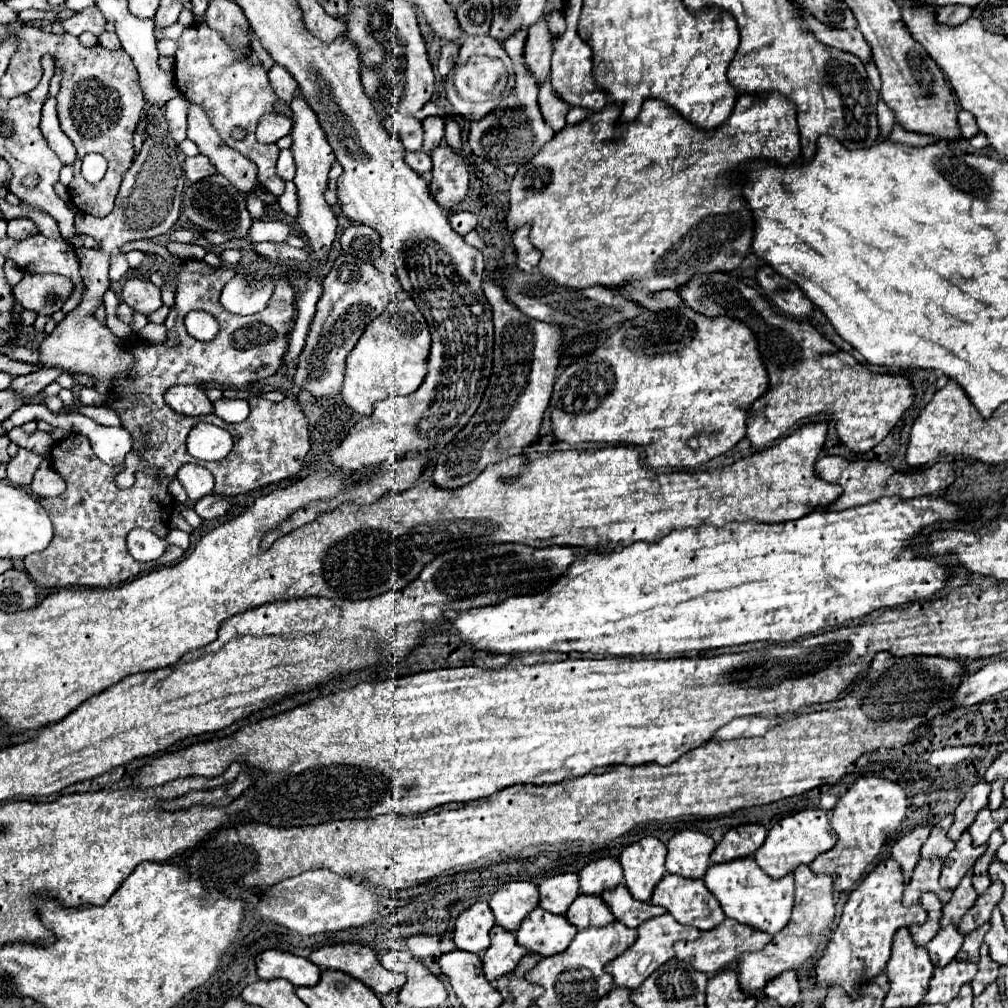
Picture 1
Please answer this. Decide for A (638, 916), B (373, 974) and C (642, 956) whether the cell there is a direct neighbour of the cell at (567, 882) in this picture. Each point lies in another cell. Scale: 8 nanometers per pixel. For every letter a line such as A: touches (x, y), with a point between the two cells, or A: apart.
A: apart
B: apart
C: apart

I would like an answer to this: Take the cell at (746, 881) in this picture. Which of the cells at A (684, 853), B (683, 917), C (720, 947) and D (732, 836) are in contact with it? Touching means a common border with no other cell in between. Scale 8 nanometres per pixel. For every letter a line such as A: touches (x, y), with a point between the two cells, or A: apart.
A: touches (706, 870)
B: touches (714, 897)
C: touches (749, 926)
D: touches (730, 860)

